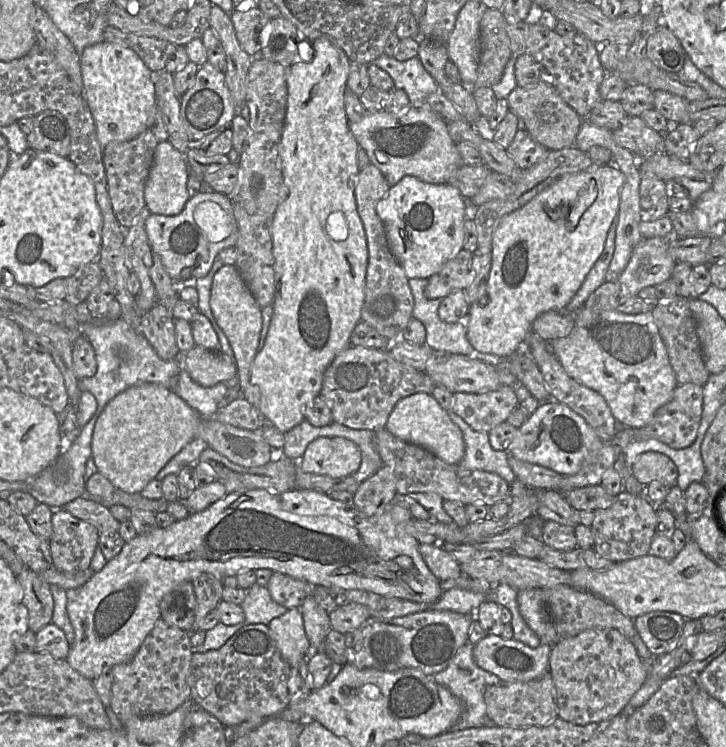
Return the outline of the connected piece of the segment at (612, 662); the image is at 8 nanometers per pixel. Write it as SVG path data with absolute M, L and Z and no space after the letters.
M614 629L587 630L561 639L552 646L549 672L555 687L558 717L576 725L601 722L625 711L630 698L642 686L647 672L634 644Z

